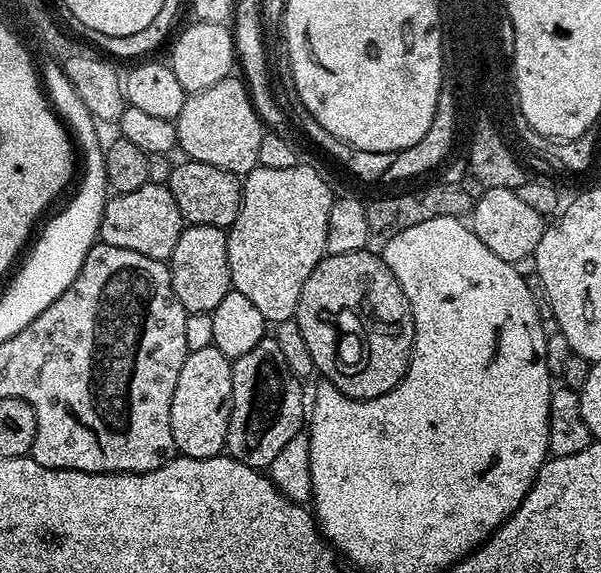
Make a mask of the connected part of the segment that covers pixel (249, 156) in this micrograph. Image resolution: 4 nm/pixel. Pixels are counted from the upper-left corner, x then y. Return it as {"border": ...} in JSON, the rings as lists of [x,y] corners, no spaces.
{"border":[[[235,75],[227,76],[222,82],[210,86],[210,90],[193,92],[187,97],[182,106],[182,110],[174,121],[176,126],[176,143],[179,151],[184,151],[183,155],[189,160],[206,162],[210,166],[218,166],[218,170],[235,172],[237,176],[243,178],[258,165],[258,145],[262,143],[266,131],[266,125],[256,113],[256,108],[252,105],[252,97],[248,95],[248,85],[243,79]]]}

